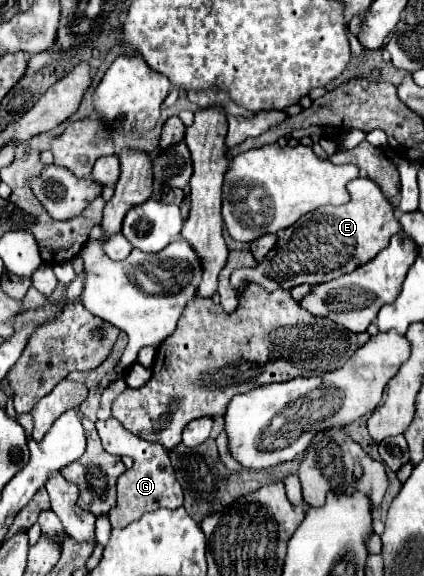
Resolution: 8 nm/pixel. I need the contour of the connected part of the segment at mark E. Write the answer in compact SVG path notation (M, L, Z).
M355 178L347 184L351 202L343 206L325 206L299 218L283 232L277 246L255 268L239 268L231 274L231 284L241 288L241 282L257 282L267 292L277 288L289 290L297 284L321 284L339 278L363 264L377 252L387 248L391 236L405 236L393 204L383 196L381 188L369 178Z

